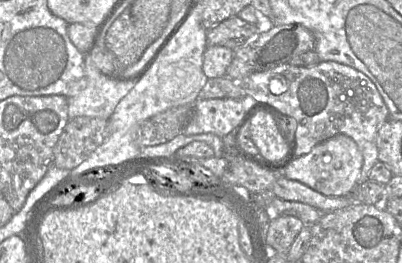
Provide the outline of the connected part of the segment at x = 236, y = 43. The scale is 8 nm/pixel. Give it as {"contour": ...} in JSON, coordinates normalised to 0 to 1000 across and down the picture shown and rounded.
{"contour":[[[580,61],[515,118],[515,179],[555,175],[585,194],[629,156],[647,125],[634,91]]]}

